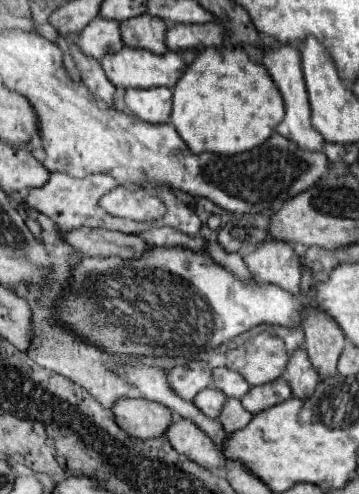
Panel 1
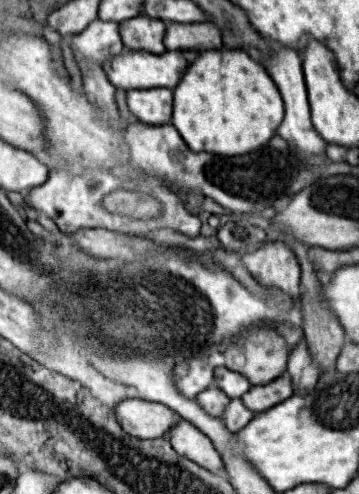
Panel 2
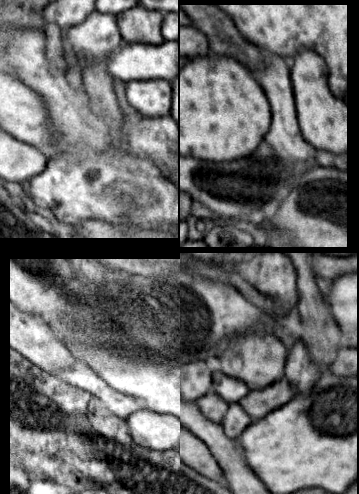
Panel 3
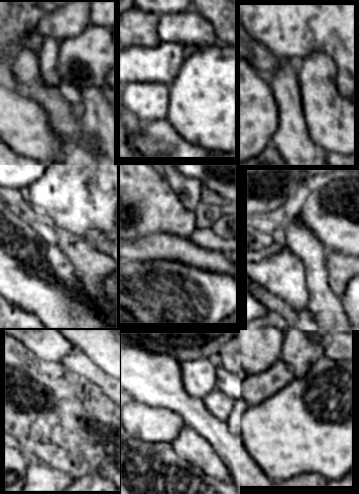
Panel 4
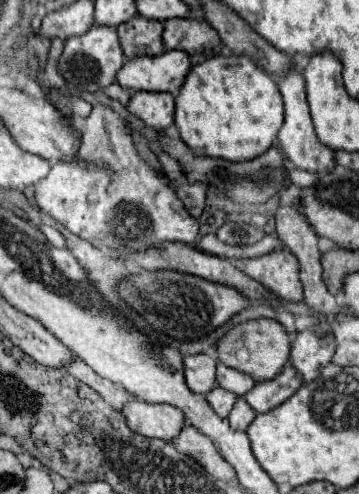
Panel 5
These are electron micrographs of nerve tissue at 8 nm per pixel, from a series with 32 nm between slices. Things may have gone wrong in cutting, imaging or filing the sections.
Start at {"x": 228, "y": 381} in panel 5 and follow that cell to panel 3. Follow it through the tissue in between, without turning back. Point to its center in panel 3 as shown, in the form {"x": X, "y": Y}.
{"x": 231, "y": 389}

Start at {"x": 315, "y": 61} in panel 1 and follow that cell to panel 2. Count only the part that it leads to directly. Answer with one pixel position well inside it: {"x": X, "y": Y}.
{"x": 341, "y": 118}

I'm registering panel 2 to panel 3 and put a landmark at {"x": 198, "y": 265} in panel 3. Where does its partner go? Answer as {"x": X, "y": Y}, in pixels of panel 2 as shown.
{"x": 201, "y": 259}

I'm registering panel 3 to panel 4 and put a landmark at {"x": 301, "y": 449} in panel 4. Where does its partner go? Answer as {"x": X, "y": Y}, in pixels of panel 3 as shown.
{"x": 305, "y": 464}

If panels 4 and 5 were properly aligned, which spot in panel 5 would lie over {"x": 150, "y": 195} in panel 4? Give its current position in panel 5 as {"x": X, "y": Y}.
{"x": 154, "y": 202}

